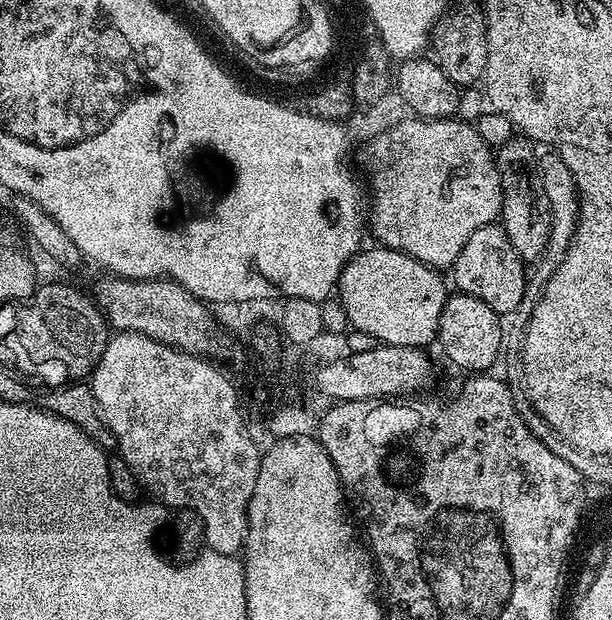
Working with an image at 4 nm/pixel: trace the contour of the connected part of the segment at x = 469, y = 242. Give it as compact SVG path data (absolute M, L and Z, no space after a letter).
M498 222L482 226L482 230L474 230L470 238L466 238L466 246L458 254L456 263L450 269L451 283L457 284L459 291L465 296L473 296L486 306L495 307L501 314L515 313L524 297L525 261L521 260L518 250L510 246L510 238L506 238L506 230Z

